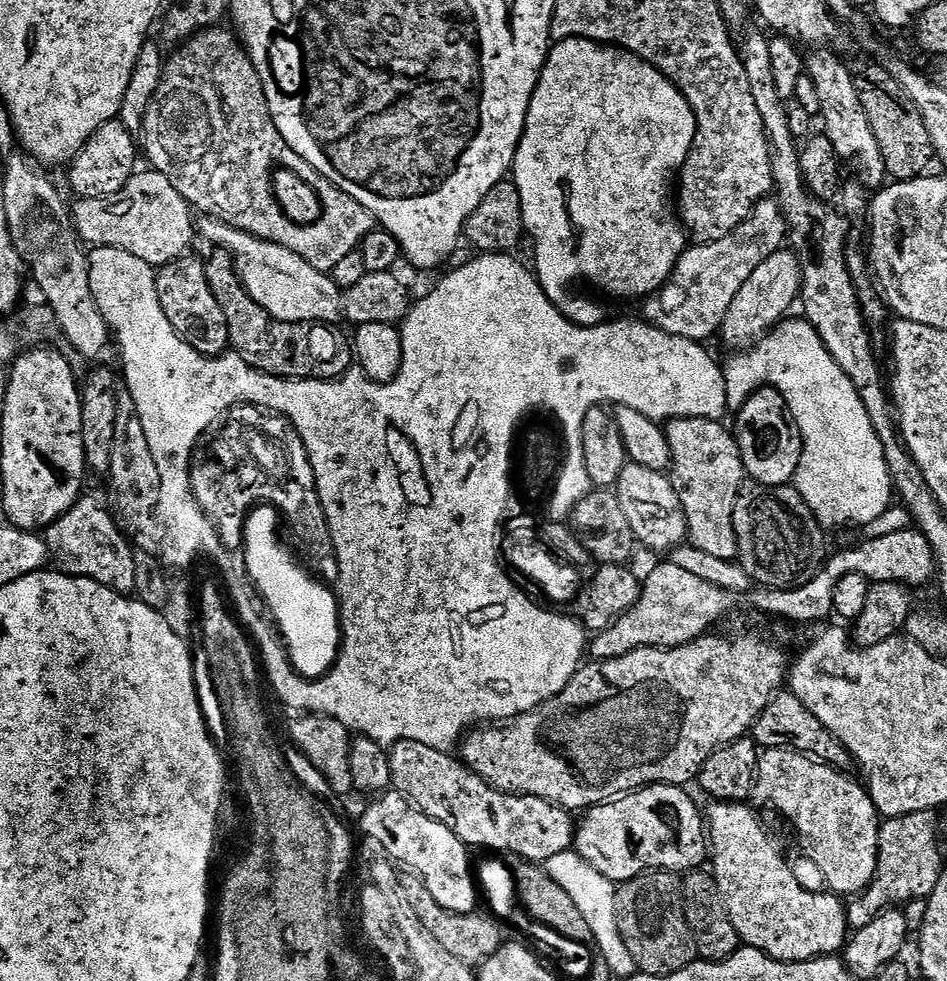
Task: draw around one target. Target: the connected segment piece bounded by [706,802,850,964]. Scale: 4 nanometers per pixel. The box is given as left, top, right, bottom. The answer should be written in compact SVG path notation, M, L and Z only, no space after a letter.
M712 802L709 805L706 808L706 827L710 841L710 871L716 877L718 890L730 914L730 922L734 922L734 930L738 930L741 941L747 947L757 948L770 958L787 964L815 960L817 956L837 955L850 935L845 901L828 890L811 892L803 888L799 878L792 873L791 866L784 861L779 846L772 841L763 822L748 809L747 803Z

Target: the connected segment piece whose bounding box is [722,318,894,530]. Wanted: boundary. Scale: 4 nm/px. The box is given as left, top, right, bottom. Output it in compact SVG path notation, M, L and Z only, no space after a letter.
M785 318L781 320L771 332L766 333L765 336L761 336L760 339L755 341L747 350L737 351L740 353L738 353L737 356L730 357L728 365L723 365L722 369L724 371L724 377L726 378L726 402L728 403L729 409L738 410L756 393L757 388L778 389L782 394L782 398L786 398L788 408L794 414L794 418L798 422L798 430L804 439L804 449L802 450L800 465L796 471L794 487L802 494L806 506L810 506L810 510L815 514L817 520L828 530L838 527L839 524L872 524L887 510L888 503L894 500L892 475L889 474L888 467L886 466L882 442L870 422L870 414L866 414L866 406L862 406L862 398L858 398L858 390L854 390L854 382L850 382L850 378L846 374L842 374L842 366L838 366L838 362L834 362L834 358L830 358L830 350L826 350L822 338L818 338L814 326L810 326L808 321L803 318L797 318L797 320L792 319L793 318Z

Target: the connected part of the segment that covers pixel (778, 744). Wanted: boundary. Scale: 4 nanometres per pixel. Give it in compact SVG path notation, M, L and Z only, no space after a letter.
M791 690L777 692L766 710L762 710L762 714L757 718L750 736L761 749L789 748L811 756L822 764L828 764L831 768L848 770L848 767L851 769L854 764L852 755L844 749L842 742L838 742L838 738L834 738L834 734L830 734L830 730L826 730L826 726L822 726L822 722L818 722L818 718L814 718L814 714L810 714L810 710L806 710L802 702L798 702Z

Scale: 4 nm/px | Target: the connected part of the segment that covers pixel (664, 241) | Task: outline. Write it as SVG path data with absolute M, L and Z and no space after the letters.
M562 40L551 45L548 57L540 71L540 81L532 95L532 101L526 114L526 126L516 151L516 161L512 163L511 175L518 194L522 198L522 214L527 235L536 243L536 264L534 275L539 280L542 290L550 298L550 302L565 316L571 324L579 324L582 328L595 328L605 323L604 312L592 300L584 296L576 296L576 284L593 284L601 288L608 296L617 296L624 300L629 296L637 302L656 295L661 286L670 278L678 258L686 247L686 233L680 222L677 209L668 203L674 200L674 185L678 173L684 167L686 158L692 149L696 119L690 102L669 82L661 72L641 56L636 56L624 48L606 44L598 44L595 40Z

